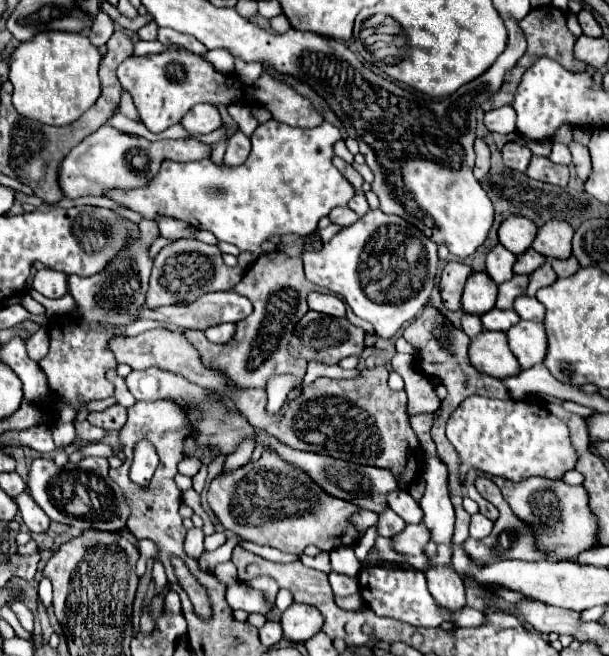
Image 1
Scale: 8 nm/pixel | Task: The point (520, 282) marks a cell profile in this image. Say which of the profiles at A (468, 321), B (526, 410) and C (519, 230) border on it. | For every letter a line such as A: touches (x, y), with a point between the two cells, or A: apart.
A: apart
B: apart
C: apart

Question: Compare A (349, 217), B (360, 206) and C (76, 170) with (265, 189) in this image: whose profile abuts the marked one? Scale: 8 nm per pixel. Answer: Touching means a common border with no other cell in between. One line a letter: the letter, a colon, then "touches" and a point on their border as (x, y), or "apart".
A: touches (335, 207)
B: touches (350, 198)
C: touches (156, 174)

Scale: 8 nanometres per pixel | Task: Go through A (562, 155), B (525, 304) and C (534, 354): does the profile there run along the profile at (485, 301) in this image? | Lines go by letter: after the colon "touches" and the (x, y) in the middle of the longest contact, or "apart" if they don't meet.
A: apart
B: apart
C: apart

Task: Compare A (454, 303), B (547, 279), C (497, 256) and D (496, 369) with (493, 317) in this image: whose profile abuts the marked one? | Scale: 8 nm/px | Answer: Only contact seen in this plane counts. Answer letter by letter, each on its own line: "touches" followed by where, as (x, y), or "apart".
A: apart
B: apart
C: apart
D: touches (495, 330)

